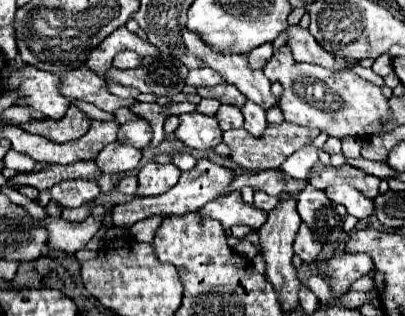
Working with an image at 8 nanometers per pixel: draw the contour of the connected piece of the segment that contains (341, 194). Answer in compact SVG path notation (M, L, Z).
M348 183L332 185L324 193L334 203L344 205L348 215L354 215L356 219L366 219L374 213L374 199L368 199L364 193L360 193L356 187L348 185Z

